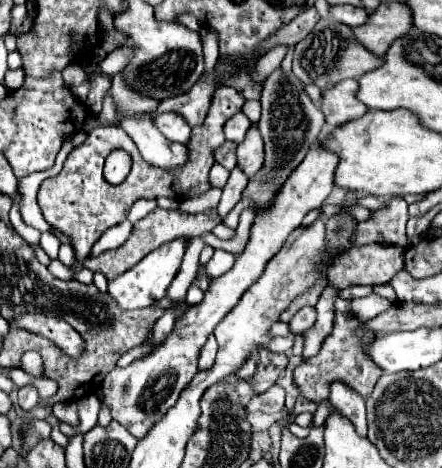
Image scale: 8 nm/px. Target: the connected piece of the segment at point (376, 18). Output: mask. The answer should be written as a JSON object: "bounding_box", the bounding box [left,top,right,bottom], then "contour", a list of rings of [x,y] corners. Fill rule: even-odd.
{"bounding_box":[353,2,411,58],"contour":[[[383,2],[363,26],[355,26],[353,34],[371,50],[371,54],[383,58],[391,42],[403,36],[411,28],[411,10],[399,2]]]}

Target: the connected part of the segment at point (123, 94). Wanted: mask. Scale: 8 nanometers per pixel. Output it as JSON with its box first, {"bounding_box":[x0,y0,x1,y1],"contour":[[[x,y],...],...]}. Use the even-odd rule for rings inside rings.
{"bounding_box":[111,74,157,114],"contour":[[[119,74],[113,76],[113,86],[111,86],[111,96],[113,96],[113,104],[121,114],[133,114],[133,112],[153,112],[157,108],[157,100],[153,98],[143,98],[135,92],[131,92],[125,84],[123,78]]]}

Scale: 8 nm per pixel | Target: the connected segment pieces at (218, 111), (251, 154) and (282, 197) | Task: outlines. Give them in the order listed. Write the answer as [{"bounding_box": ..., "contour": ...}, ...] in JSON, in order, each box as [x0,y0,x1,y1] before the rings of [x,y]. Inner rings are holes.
[{"bounding_box":[39,86,245,258],"contour":[[[219,86],[211,98],[211,108],[207,112],[205,124],[201,128],[193,128],[193,138],[187,144],[189,148],[189,162],[183,168],[177,170],[159,170],[147,162],[143,162],[143,156],[139,154],[135,142],[125,134],[121,126],[105,126],[95,128],[87,140],[73,148],[69,158],[65,160],[63,170],[55,178],[47,178],[39,186],[39,206],[45,216],[45,220],[57,228],[59,232],[67,234],[71,238],[71,246],[75,250],[75,258],[87,258],[91,252],[91,246],[101,238],[101,234],[123,222],[127,218],[129,208],[139,198],[173,198],[181,200],[183,196],[201,196],[207,190],[211,190],[209,184],[209,171],[213,164],[213,150],[219,148],[219,136],[223,136],[223,124],[237,114],[243,108],[245,100],[243,96],[231,86]],[[123,148],[133,158],[133,168],[121,184],[113,186],[103,178],[103,162],[111,150]]]},{"bounding_box":[237,126,263,178],"contour":[[[255,126],[249,128],[245,140],[237,146],[237,164],[247,174],[247,178],[255,178],[255,174],[263,168],[263,138]]]},{"bounding_box":[101,146,337,438],"contour":[[[311,146],[305,160],[289,174],[287,182],[279,188],[273,202],[267,208],[257,210],[257,220],[251,226],[249,240],[239,256],[235,256],[235,264],[223,276],[217,276],[209,282],[205,298],[199,304],[187,306],[181,318],[175,322],[173,330],[165,336],[155,350],[125,368],[115,366],[101,382],[101,406],[111,410],[111,418],[123,424],[127,430],[135,432],[137,438],[143,438],[149,428],[163,418],[163,414],[177,402],[181,390],[197,372],[199,350],[203,348],[207,336],[215,330],[215,326],[229,314],[231,308],[239,302],[243,292],[263,274],[267,262],[279,252],[285,244],[287,236],[301,226],[303,216],[309,210],[321,208],[327,196],[333,190],[333,172],[337,168],[337,154],[323,150],[321,146]]]}]

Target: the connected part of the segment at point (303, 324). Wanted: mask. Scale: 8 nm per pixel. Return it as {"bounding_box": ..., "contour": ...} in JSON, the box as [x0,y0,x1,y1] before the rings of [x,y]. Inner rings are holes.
{"bounding_box":[291,306,317,334],"contour":[[[305,306],[291,318],[291,332],[293,334],[305,332],[315,324],[315,320],[317,320],[317,310],[311,308],[311,306]]]}

